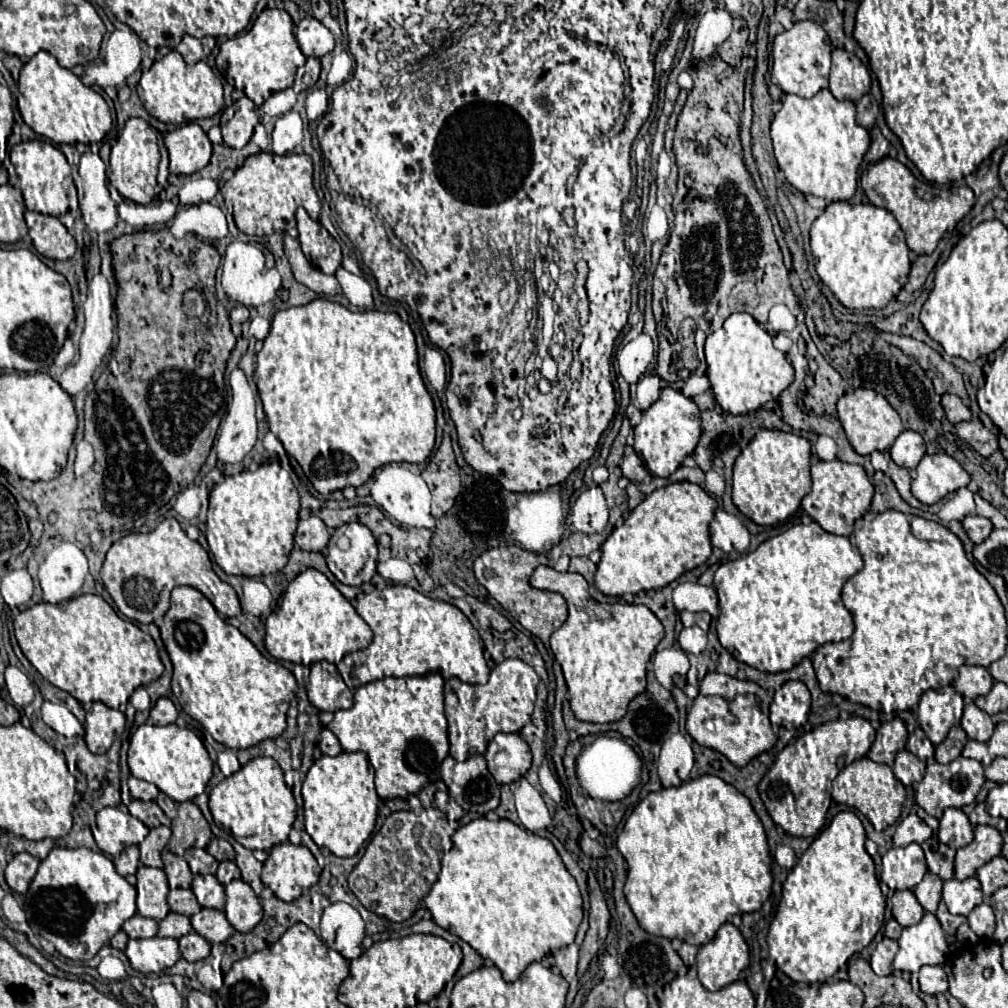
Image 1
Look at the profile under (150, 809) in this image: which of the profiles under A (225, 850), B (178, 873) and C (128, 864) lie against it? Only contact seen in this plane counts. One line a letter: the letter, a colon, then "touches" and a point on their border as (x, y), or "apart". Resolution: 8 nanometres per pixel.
A: apart
B: apart
C: apart

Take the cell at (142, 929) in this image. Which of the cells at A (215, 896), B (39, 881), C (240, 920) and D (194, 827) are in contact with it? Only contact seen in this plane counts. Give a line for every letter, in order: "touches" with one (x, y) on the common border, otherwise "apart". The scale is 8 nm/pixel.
A: apart
B: touches (128, 919)
C: apart
D: apart

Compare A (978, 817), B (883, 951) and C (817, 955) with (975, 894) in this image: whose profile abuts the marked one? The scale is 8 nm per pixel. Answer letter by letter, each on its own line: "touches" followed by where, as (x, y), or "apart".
A: apart
B: apart
C: apart

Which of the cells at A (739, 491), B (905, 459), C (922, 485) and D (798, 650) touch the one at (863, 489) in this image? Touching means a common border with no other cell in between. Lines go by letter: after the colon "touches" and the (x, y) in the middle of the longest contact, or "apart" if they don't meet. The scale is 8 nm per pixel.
A: touches (811, 484)
B: apart
C: apart
D: touches (829, 531)

